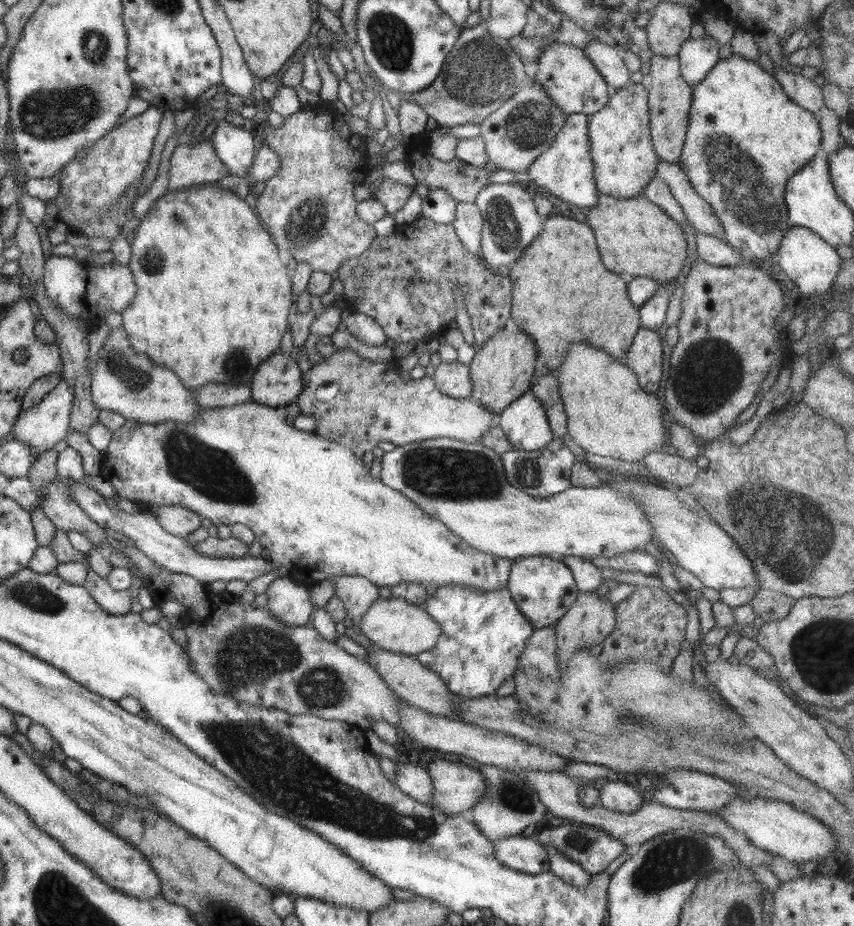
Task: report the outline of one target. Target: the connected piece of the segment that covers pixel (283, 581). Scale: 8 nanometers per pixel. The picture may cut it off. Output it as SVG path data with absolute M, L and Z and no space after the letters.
M275 578L266 590L267 603L264 608L284 626L307 624L312 606L307 589L292 578Z

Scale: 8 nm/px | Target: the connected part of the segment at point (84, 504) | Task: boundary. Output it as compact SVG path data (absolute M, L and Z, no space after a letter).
M84 482L69 484L67 488L69 490L69 498L71 498L97 526L101 526L101 528L105 530L118 532L121 536L127 536L127 538L131 539L133 547L141 550L151 562L155 562L157 566L165 568L167 572L187 574L187 576L191 576L191 578L207 584L215 582L215 580L223 580L223 582L226 583L229 582L229 580L243 580L243 582L248 583L255 579L255 577L265 575L265 573L269 573L269 571L273 569L273 562L271 562L271 560L265 560L261 555L256 557L243 556L241 558L220 559L201 556L201 554L197 554L197 552L191 548L191 545L189 545L183 537L176 537L165 532L151 514L144 512L130 514L117 508L111 509L105 503L105 499Z

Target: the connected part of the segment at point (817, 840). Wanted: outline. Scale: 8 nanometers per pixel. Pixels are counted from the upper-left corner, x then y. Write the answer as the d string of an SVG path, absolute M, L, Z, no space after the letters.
M752 796L750 800L731 800L715 812L721 820L729 822L729 826L749 838L749 842L773 855L778 854L789 862L801 862L813 860L813 858L825 858L835 849L835 834L823 826L816 818L803 811L787 805L783 802L769 801L763 798Z

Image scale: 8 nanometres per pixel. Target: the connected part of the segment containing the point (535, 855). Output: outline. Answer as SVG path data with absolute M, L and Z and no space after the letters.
M520 834L515 836L507 836L492 840L493 854L497 858L497 862L501 862L503 866L511 868L525 874L539 874L550 870L549 858L546 855L545 848L539 844L533 836L522 837Z

